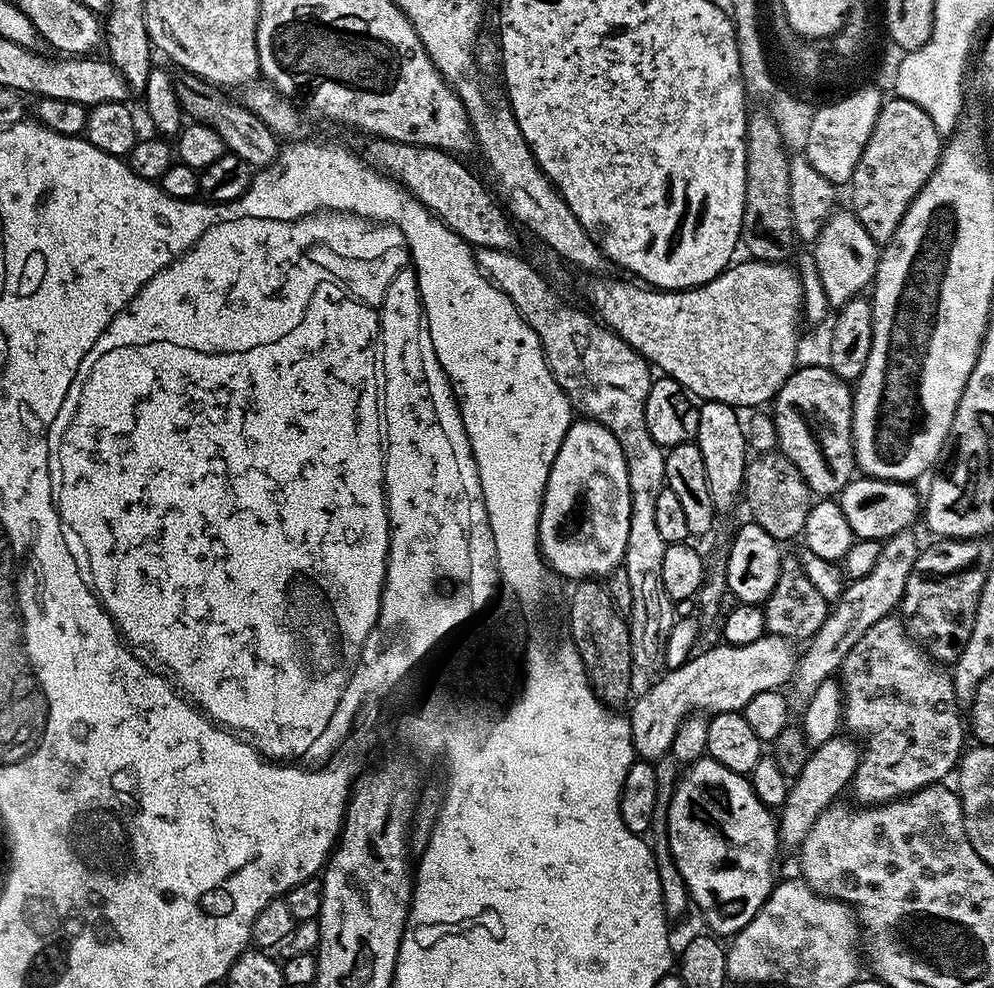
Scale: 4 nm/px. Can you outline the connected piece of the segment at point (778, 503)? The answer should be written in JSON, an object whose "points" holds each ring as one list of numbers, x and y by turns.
{"points":[[779,450,764,452,761,456,753,455,748,467,744,469,744,486,742,500,748,503,752,511,751,519,766,534,770,534,777,542,792,540,801,535,806,526,806,518,810,507,810,491,798,466]]}

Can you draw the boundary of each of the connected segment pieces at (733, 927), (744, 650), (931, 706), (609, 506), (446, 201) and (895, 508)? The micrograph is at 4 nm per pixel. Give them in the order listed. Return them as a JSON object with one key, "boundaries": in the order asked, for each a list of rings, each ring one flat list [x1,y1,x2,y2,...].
{"boundaries":[[[709,756,687,765,672,792,667,814,670,850,684,879,691,903,700,907,705,922,713,928,711,931,717,937,731,938,741,932,772,893,776,847,781,847,782,841,778,835,777,817,764,804,767,803,757,796,747,775,726,770,726,766]],[[768,632,746,645,733,646,726,642,720,642,720,645,718,646,708,648,700,654,698,652,694,655,691,655,690,658,679,667,667,669,662,674,665,675,658,682,654,683,632,706,632,713,630,713,630,719,632,722,631,742,636,750,637,757,646,762,655,762,659,759,663,759,671,751,674,734,677,733,677,730,680,728,680,725,682,725,685,718,688,715,695,713,692,712,695,709,702,711,699,713,713,715,716,715,718,713,741,712,744,710,745,706,749,704,750,700,754,698,754,696,760,693,783,689,792,680,794,674,796,652,793,652,792,648,793,645,789,641,785,640,784,637]],[[889,616,866,630,846,654,840,681,844,693,843,723,853,735,864,737,866,744,850,785,859,805,872,806,901,799,943,781,955,771,965,747,966,724,960,721,962,709,956,700,951,671,937,666,931,653,906,632,901,619]],[[587,418,573,419,572,425,566,430,566,438,562,438,562,446,554,458,554,462,548,466,548,481,544,487,544,501,540,511,540,551,547,563,550,565,553,573,569,576,572,582,580,582,587,578,604,578,607,577,616,567,622,564,630,534,630,514,632,513,632,499,630,498,630,486,628,485,628,467,626,458,622,454,622,446,618,446,618,438,606,430,596,420]],[[368,138,365,141,362,149,364,159,402,185,415,200,422,202,422,206,430,209,447,228,458,233,473,249,493,248,510,252,517,247,517,225,513,217,494,195,493,189,488,189,460,161,463,159,459,155,444,152,440,148,427,148,421,144,399,144,379,138]],[[876,477,853,478,839,492,838,503,846,522,850,522,853,537,861,540,884,542,888,537,909,531,922,512,922,500,916,497,913,485,895,480,880,480]]]}

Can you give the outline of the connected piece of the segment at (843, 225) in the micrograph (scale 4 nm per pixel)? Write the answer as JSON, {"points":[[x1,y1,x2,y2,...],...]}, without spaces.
{"points":[[840,210,830,217,810,253,817,264,826,298,832,306,849,304,863,293,860,291,864,287,865,291,876,279,878,245,851,211]]}

